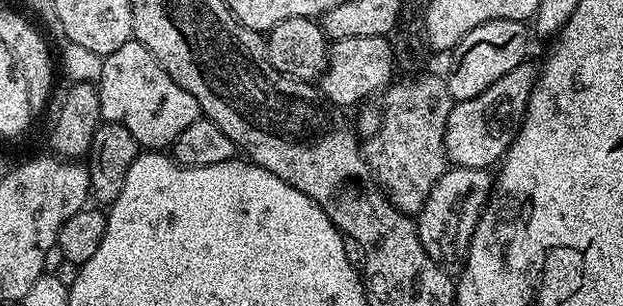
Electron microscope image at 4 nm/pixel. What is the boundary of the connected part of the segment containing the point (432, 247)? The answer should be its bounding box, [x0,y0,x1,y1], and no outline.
[414,165,493,266]

